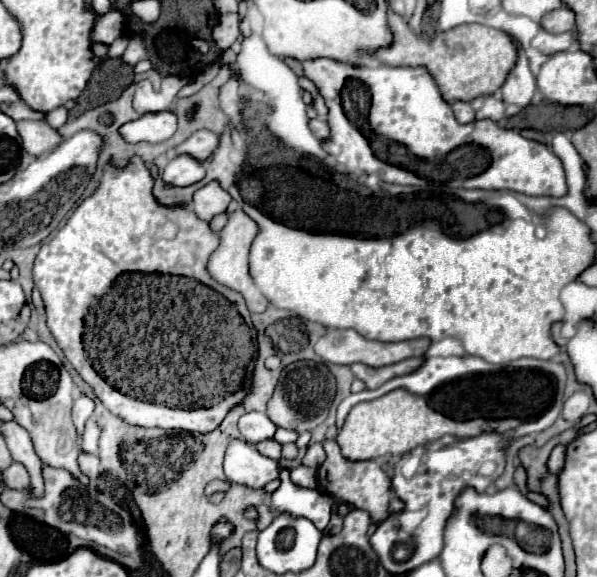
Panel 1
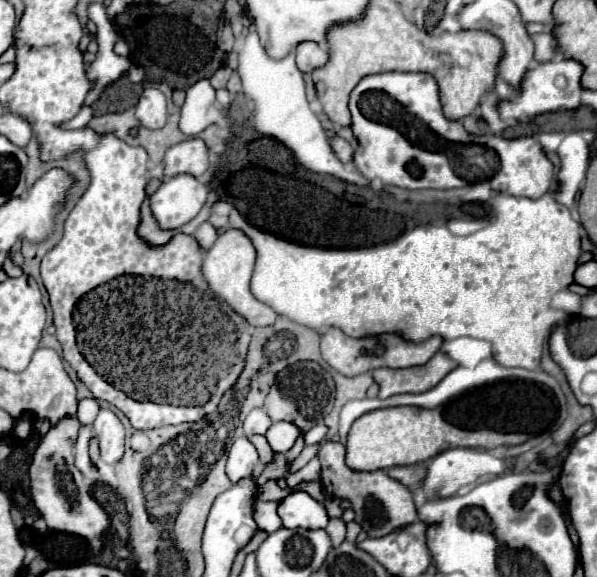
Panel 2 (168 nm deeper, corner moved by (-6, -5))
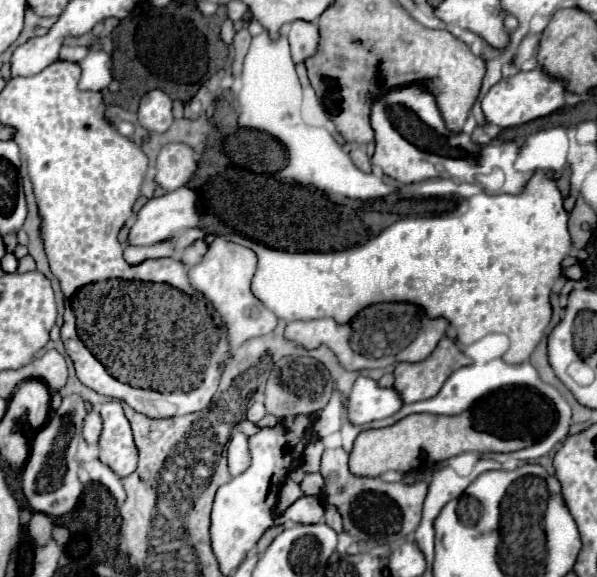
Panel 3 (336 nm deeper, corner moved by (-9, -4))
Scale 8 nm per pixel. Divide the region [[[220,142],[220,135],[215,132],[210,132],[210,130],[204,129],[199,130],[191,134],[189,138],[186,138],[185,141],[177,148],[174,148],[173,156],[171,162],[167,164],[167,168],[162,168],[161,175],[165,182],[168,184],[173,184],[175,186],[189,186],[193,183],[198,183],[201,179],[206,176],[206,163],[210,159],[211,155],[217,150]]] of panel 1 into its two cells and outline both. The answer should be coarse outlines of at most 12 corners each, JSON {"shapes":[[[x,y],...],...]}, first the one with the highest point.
{"shapes":[[[199,130],[177,148],[173,155],[189,154],[208,161],[217,150],[220,135]],[[171,156],[162,168],[165,182],[189,186],[206,176],[206,161]]]}

